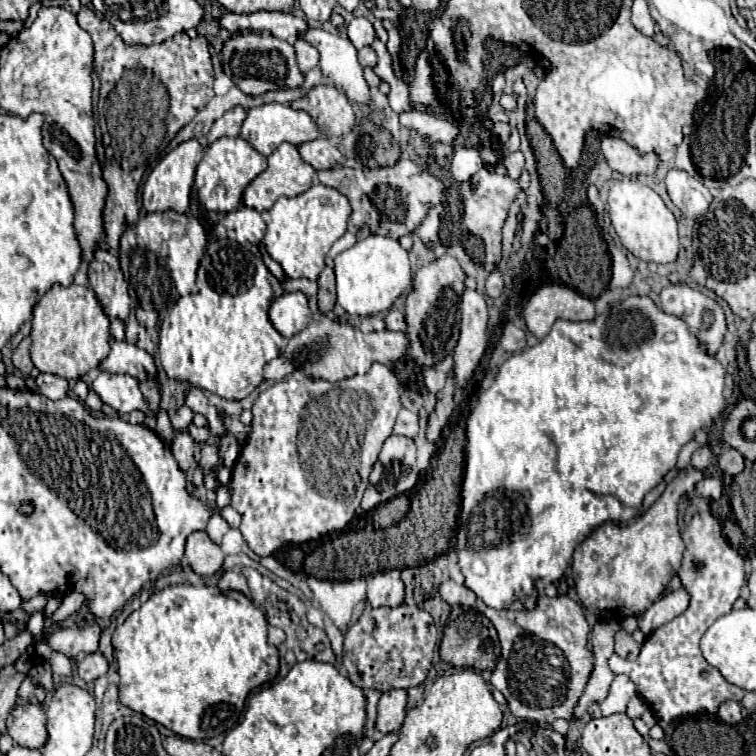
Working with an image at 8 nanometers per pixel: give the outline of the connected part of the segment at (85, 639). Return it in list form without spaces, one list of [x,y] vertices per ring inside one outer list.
[[[96,623],[86,625],[84,629],[72,627],[72,629],[60,629],[52,631],[46,641],[54,651],[64,653],[72,661],[78,659],[82,653],[92,653],[98,649],[98,639],[100,639],[100,627]]]

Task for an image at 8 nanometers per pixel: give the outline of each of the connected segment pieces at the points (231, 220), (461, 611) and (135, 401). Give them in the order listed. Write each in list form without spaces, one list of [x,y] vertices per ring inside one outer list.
[[[240,205],[236,211],[228,213],[222,223],[228,229],[228,237],[238,243],[244,241],[260,243],[266,231],[266,223],[262,215],[256,209],[250,209],[246,205]]]
[[[454,605],[452,613],[448,617],[448,623],[444,627],[444,637],[440,643],[440,657],[454,667],[474,667],[476,671],[492,671],[496,667],[496,661],[500,657],[500,643],[494,625],[490,619],[476,609]]]
[[[102,371],[94,379],[92,389],[106,405],[114,407],[120,413],[130,413],[134,409],[140,409],[144,413],[148,411],[146,401],[138,389],[138,381],[130,375],[114,375]]]

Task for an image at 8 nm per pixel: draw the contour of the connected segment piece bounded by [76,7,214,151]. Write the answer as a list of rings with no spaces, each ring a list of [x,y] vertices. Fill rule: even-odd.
[[[82,7],[76,17],[78,17],[78,25],[84,31],[88,31],[94,41],[94,69],[100,77],[100,101],[106,99],[106,95],[112,91],[116,81],[130,67],[146,67],[168,89],[170,113],[166,119],[166,137],[159,147],[159,150],[163,151],[178,131],[196,117],[198,109],[202,109],[214,97],[214,91],[212,91],[214,73],[212,73],[212,61],[210,61],[206,37],[202,37],[202,35],[188,37],[186,33],[180,33],[160,45],[148,45],[148,47],[146,45],[126,45],[116,35],[114,27],[104,17],[96,15],[96,11]]]

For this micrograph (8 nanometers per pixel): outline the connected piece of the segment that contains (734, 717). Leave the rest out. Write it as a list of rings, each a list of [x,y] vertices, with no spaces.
[[[724,701],[718,709],[718,717],[724,719],[724,723],[740,723],[742,721],[742,707],[738,701]]]

